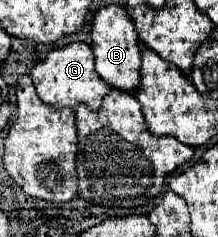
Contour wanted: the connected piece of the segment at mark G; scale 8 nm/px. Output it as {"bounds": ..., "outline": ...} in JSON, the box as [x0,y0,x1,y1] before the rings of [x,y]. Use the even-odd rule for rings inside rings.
{"bounds":[31,43,111,111],"outline":[[[71,43],[61,49],[53,49],[47,53],[45,61],[39,61],[31,69],[31,79],[37,89],[37,95],[43,103],[51,107],[77,107],[85,103],[89,109],[99,111],[103,97],[111,91],[109,85],[95,73],[95,55],[89,45],[85,43]]]}

